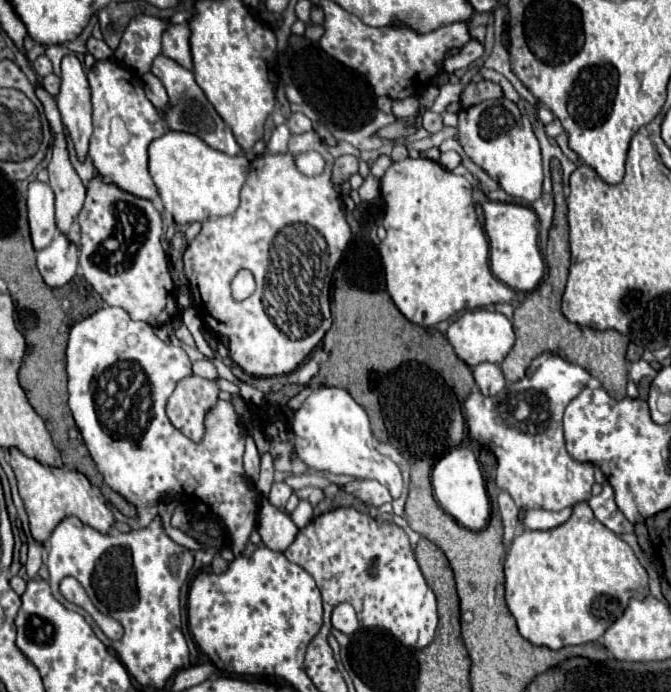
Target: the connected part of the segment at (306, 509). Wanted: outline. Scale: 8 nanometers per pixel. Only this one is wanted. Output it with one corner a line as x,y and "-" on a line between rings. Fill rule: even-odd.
303,500
303,502
299,502
297,510
293,510
289,516
297,528
305,528
313,520
313,506
307,500

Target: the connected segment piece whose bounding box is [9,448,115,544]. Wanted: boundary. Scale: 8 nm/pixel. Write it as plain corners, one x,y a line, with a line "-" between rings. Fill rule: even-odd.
15,448
9,450
9,464
15,472
19,496
23,500
27,516
29,516
31,536
39,544
45,544
45,540
51,536
55,526
67,516
77,516
81,522
85,522
87,526
91,526
103,534
107,534
111,530
111,526
115,524
113,512
109,510
105,500
93,490
93,486
89,484
89,480
81,472
69,470
69,468
43,466
37,460
27,458
25,454
21,454

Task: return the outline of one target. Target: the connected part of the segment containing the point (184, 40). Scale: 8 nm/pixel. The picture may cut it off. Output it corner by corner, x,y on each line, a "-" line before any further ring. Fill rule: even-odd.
171,24
163,32
163,54
177,60
185,68
193,68
193,58
191,58
191,46
189,46
189,28
187,24

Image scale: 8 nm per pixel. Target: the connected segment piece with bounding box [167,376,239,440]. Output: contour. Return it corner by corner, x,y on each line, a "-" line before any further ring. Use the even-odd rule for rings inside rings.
189,376
189,380
181,380
177,384
173,396
167,402
167,416
175,428
185,432
185,436
193,440
201,440
203,436
203,418
205,408
211,408
213,392
227,390
231,394
239,394
237,386
227,380
205,380
199,376

